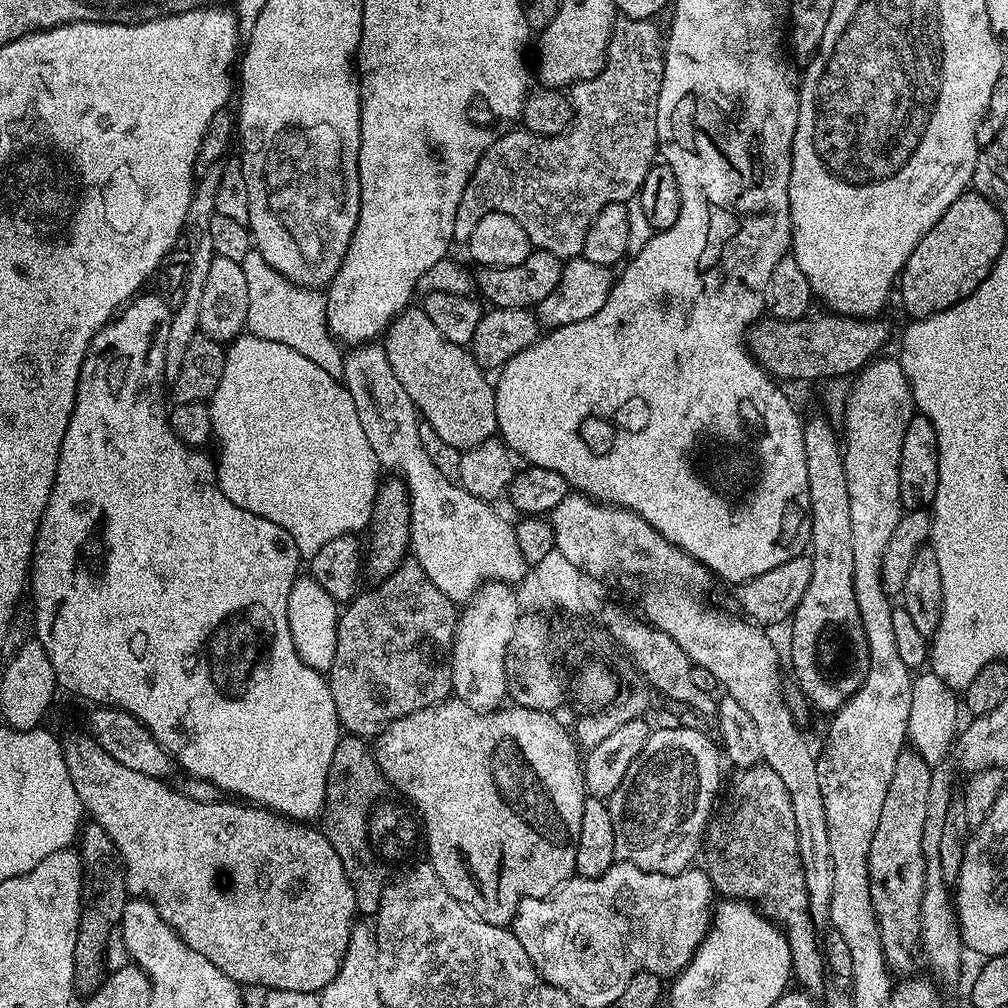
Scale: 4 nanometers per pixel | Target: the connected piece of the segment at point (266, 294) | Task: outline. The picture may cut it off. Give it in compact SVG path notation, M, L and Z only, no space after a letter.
M255 250L246 254L242 266L249 295L245 324L247 331L258 338L289 346L298 354L309 358L310 362L321 366L326 374L341 381L344 376L345 355L337 341L328 333L325 312L327 297L317 289L300 288L292 284L266 263L260 252Z

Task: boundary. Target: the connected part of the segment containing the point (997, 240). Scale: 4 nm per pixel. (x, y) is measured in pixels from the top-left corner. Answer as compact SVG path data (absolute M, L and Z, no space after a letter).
M969 190L958 197L926 230L922 242L914 246L914 254L904 264L898 277L898 296L909 312L909 317L919 318L938 314L966 298L990 274L998 254L1006 243L1004 236L1006 218L984 196Z

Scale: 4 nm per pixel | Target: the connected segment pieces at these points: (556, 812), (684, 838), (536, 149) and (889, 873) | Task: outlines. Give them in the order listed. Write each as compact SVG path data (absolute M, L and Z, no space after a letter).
M449 698L443 700L441 704L426 706L426 710L406 714L406 718L398 718L375 737L374 751L382 774L392 783L392 787L396 789L397 793L415 809L418 816L418 811L420 811L422 836L423 839L424 836L428 839L427 863L432 865L434 874L438 874L442 886L446 886L450 895L463 904L477 920L485 920L497 926L511 925L518 906L523 900L551 896L566 881L573 879L578 854L578 834L582 830L582 810L586 799L584 769L581 753L576 753L578 744L573 733L569 729L567 732L555 720L556 718L550 712L515 706L501 706L495 712L482 712L478 708L471 708L466 702Z
M660 728L649 731L646 746L642 746L642 754L630 762L630 770L626 770L626 778L622 778L622 786L614 790L614 794L609 796L606 803L610 810L610 822L614 822L614 850L616 851L617 861L625 864L633 864L647 872L657 872L658 874L670 874L677 876L679 872L686 872L693 867L695 858L701 851L706 839L706 833L710 823L710 817L714 812L714 805L717 803L718 795L716 791L720 788L720 760L722 764L722 752L718 747L717 741L712 740L704 732L699 732L696 728Z
M620 18L616 21L616 31L612 34L612 41L608 47L608 57L604 59L604 69L592 80L583 80L572 85L570 99L573 108L573 122L571 128L560 136L538 136L527 130L509 130L496 139L486 150L486 154L478 162L476 169L472 171L472 177L468 179L466 190L462 194L462 202L458 202L458 214L454 214L453 241L467 242L474 226L482 222L482 218L491 212L498 214L510 214L526 230L533 249L541 252L549 252L559 256L561 261L572 259L581 255L586 242L586 230L598 218L598 214L611 204L623 204L639 193L646 174L652 169L652 165L658 160L658 145L656 143L656 119L658 118L658 94L662 90L662 74L664 73L664 49L662 47L662 32L655 28L652 20L630 20Z
M905 750L898 754L898 762L894 765L894 778L890 778L890 786L886 790L886 802L882 805L882 814L879 815L878 826L877 829L874 830L874 838L873 841L870 842L870 850L868 856L868 866L869 866L869 886L870 886L870 902L874 906L874 914L876 915L876 921L878 922L878 930L880 931L880 941L882 942L882 950L884 952L884 961L888 963L889 973L895 974L896 972L900 976L908 976L912 971L916 968L916 960L918 964L918 957L920 956L920 911L922 910L922 894L924 893L924 883L926 882L926 866L924 865L924 855L922 854L922 832L924 827L926 826L926 801L928 799L928 795L930 794L930 778L932 777L933 769L930 767L928 763L921 758L915 750Z

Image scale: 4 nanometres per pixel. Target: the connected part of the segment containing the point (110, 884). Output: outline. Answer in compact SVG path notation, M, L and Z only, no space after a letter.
M88 822L78 833L80 853L80 921L78 938L74 942L74 985L84 994L95 993L105 975L104 954L110 934L119 925L124 905L130 899L128 884L124 881L124 866L120 862L120 851L114 846L110 834L95 822Z

